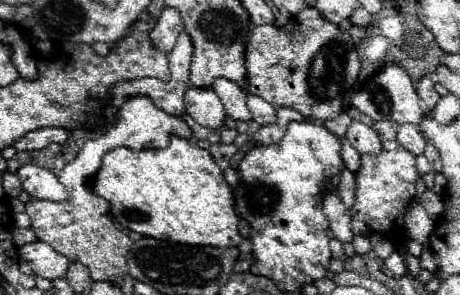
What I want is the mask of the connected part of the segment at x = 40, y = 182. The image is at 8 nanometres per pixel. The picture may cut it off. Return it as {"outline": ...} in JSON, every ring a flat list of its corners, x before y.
{"outline":[[24,164,18,168,18,178,22,182,22,188,32,196,40,200,68,200,68,190,58,182,56,174,36,166,36,164]]}

